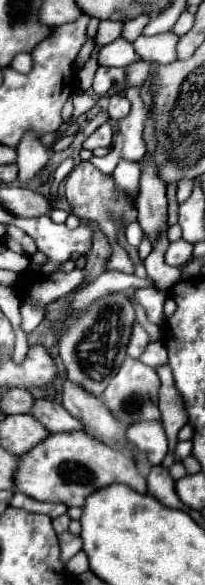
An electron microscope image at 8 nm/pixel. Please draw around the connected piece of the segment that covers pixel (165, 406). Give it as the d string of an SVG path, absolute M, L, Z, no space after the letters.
M162 365L160 369L156 369L162 385L160 385L160 413L162 413L162 425L166 429L166 435L168 435L168 445L170 445L170 451L174 451L178 439L178 431L184 427L186 423L186 411L184 411L184 403L174 387L174 381L172 381L172 371L168 365Z

